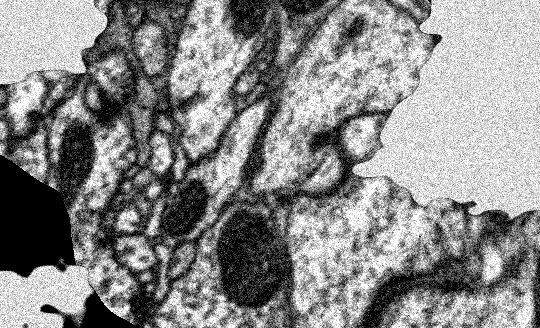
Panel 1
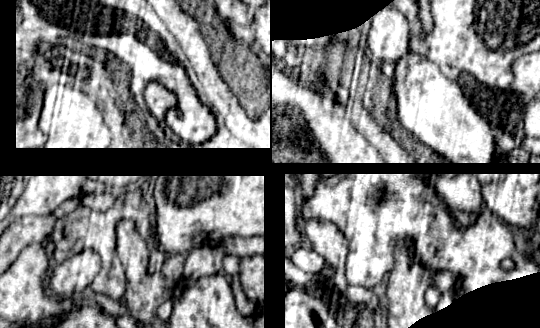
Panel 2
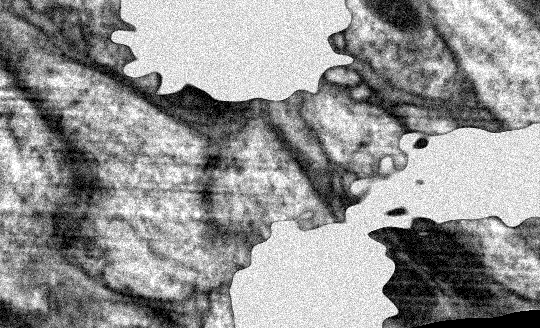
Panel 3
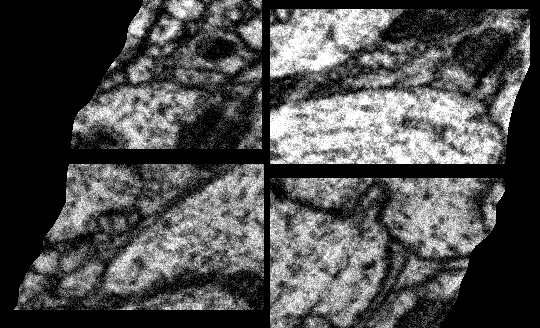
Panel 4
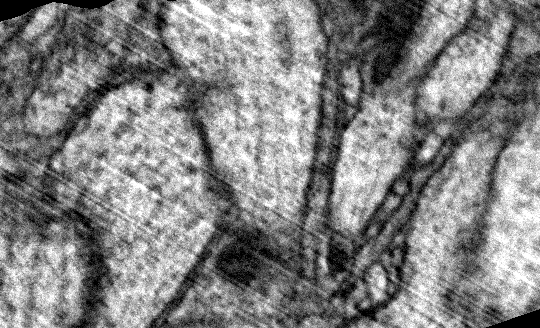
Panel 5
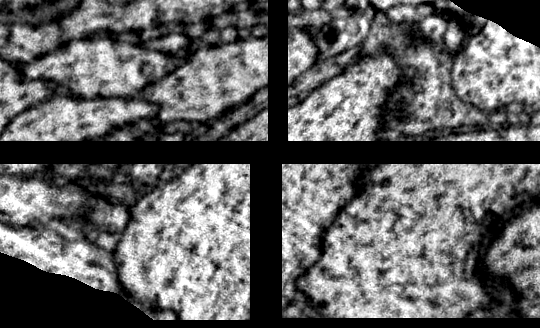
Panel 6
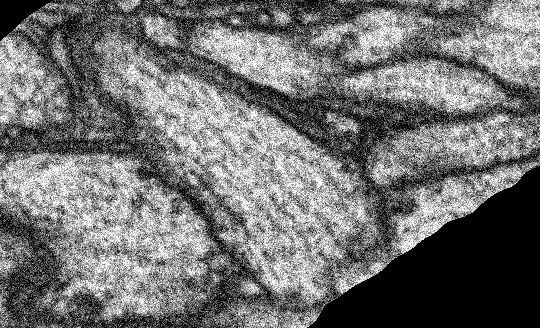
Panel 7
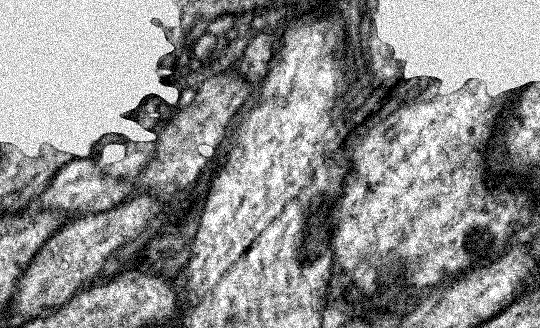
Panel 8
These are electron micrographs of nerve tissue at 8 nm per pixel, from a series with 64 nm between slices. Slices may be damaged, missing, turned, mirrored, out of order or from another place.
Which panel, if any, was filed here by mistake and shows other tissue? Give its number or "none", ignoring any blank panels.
2

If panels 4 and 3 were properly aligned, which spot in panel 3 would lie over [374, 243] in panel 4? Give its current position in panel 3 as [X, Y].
[195, 274]

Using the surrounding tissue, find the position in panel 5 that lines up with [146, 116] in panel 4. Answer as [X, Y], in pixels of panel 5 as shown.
[268, 322]

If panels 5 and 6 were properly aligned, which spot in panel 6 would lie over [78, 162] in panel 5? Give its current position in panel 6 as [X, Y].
[425, 306]

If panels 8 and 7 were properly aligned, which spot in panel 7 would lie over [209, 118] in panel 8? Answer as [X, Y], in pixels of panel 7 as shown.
[232, 51]

